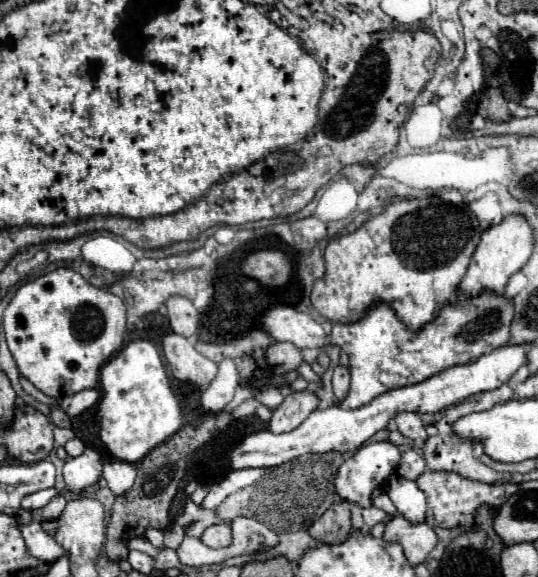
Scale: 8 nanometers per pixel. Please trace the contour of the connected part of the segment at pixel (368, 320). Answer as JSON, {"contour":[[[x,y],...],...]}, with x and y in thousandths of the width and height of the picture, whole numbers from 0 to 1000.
{"contour":[[[900,508],[885,518],[851,511],[851,522],[825,529],[818,546],[803,560],[796,560],[781,577],[758,574],[755,563],[740,556],[736,542],[714,525],[703,525],[695,536],[688,536],[684,546],[677,546],[677,553],[669,553],[665,560],[617,560],[613,581],[602,581],[595,588],[580,588],[580,549],[532,529],[502,536],[487,553],[487,570],[498,570],[498,577],[506,577],[513,591],[539,591],[558,605],[599,605],[606,598],[625,598],[639,612],[647,612],[654,636],[654,667],[647,688],[632,698],[632,705],[665,709],[684,702],[706,681],[784,664],[825,640],[877,629],[892,615],[941,598],[948,584],[948,560],[952,522],[937,511]]]}

